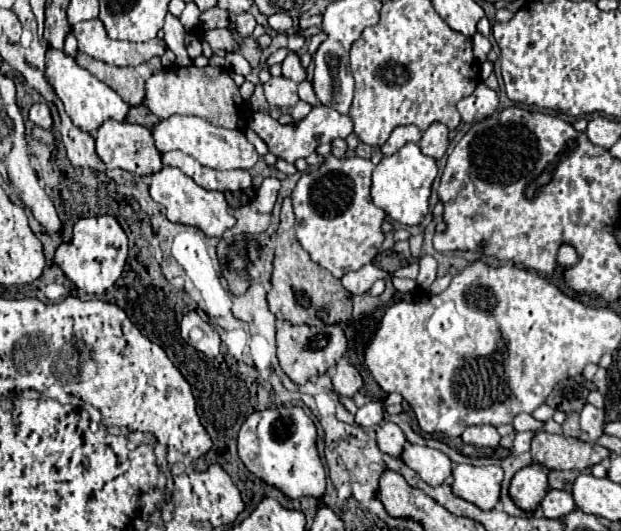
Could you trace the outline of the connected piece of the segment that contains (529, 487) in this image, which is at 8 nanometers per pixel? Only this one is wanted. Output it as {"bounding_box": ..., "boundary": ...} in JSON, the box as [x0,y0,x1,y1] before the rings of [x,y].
{"bounding_box":[509,464,549,514],"boundary":[[[531,464],[513,476],[509,486],[509,498],[521,510],[533,514],[547,490],[549,490],[549,484],[547,484],[545,472],[537,464]]]}

